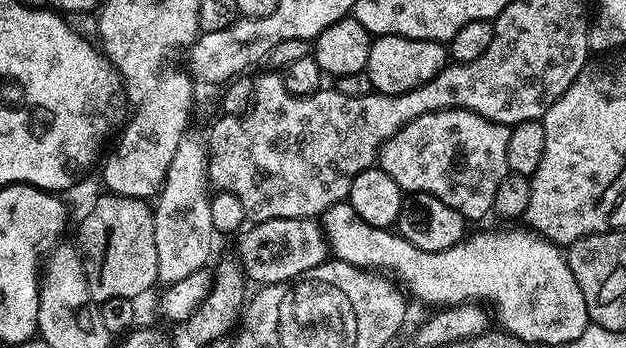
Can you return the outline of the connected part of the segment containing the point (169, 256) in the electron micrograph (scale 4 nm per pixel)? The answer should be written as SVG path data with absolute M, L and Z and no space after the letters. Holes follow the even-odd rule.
M184 138L169 162L167 180L153 204L157 234L158 283L168 286L181 282L193 270L208 267L211 243L217 240L209 215L209 181L207 178L208 149L192 138ZM159 200L159 201L158 201Z

